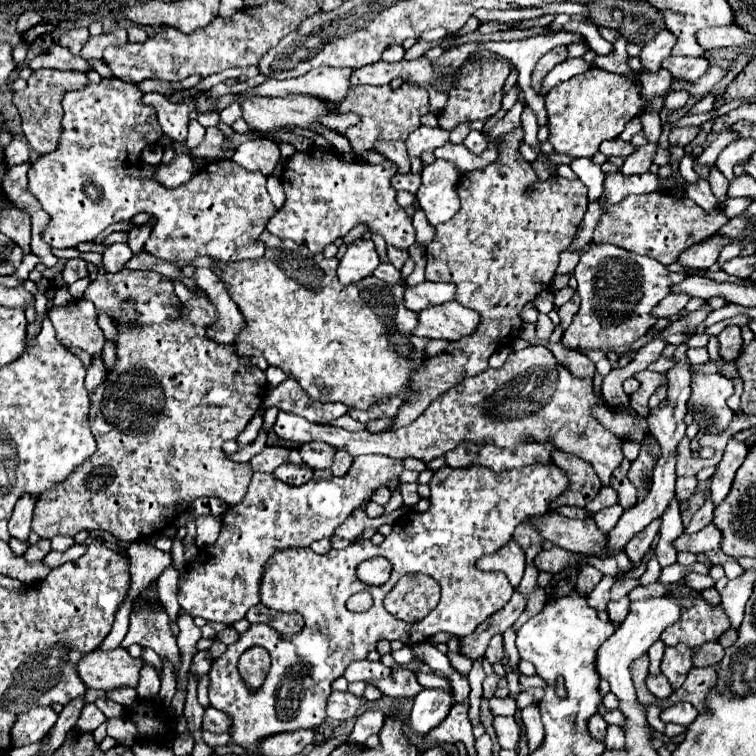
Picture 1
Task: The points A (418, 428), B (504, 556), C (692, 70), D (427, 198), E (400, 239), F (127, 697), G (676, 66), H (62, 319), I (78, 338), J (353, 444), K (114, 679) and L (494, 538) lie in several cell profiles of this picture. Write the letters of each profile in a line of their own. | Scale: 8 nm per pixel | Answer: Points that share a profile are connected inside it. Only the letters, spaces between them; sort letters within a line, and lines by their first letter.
A J
B
C G
D
E
F
H I
K
L

